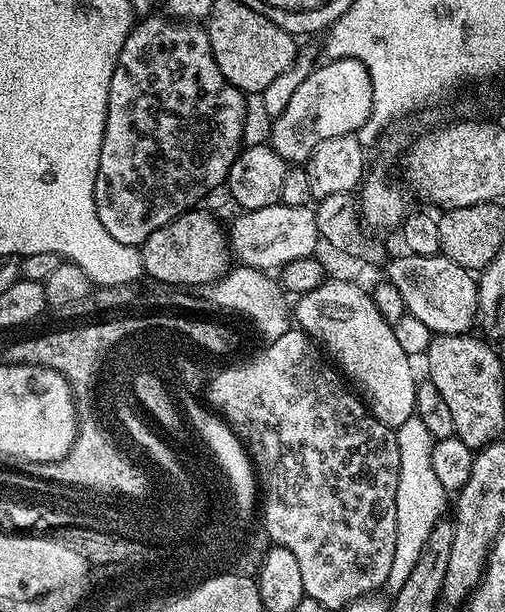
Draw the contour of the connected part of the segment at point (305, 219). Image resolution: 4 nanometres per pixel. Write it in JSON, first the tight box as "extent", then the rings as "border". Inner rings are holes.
{"extent":[230,203,320,271],"border":[[[278,203],[271,204],[270,207],[250,209],[239,215],[241,217],[232,225],[232,241],[230,237],[230,249],[239,264],[265,271],[276,271],[283,268],[286,263],[293,262],[294,259],[310,257],[317,252],[320,236],[317,231],[316,213],[311,206],[290,207],[288,204]]]}

